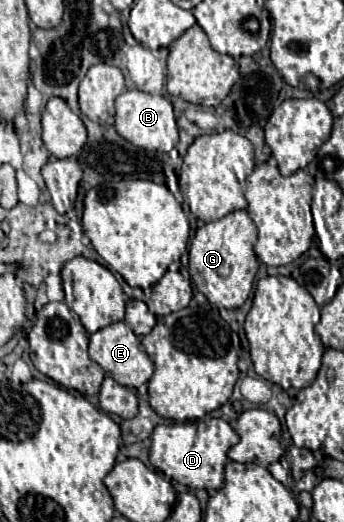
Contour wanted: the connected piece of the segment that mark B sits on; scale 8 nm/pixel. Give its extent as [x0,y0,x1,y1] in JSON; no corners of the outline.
[115,89,179,151]

